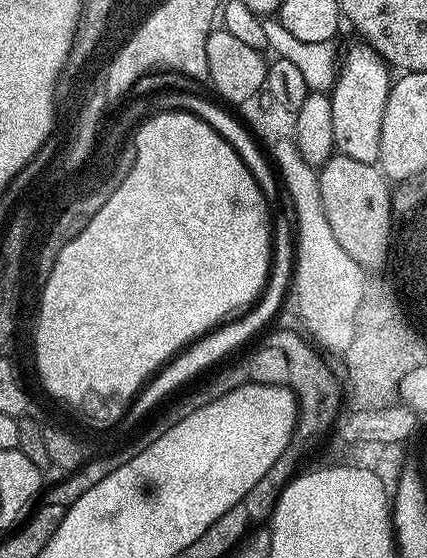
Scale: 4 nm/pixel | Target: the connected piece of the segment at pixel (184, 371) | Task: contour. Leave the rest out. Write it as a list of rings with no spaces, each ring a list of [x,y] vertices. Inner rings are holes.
[[[277,225],[272,229],[272,247],[274,251],[270,261],[270,275],[266,291],[239,318],[232,318],[221,323],[215,330],[201,336],[199,340],[189,344],[187,348],[173,356],[155,376],[149,379],[136,399],[132,401],[126,413],[127,423],[138,423],[163,396],[170,395],[175,388],[182,387],[187,380],[194,379],[199,372],[206,371],[211,364],[216,364],[223,356],[230,355],[235,348],[242,347],[255,332],[262,331],[275,318],[276,311],[281,311],[282,305],[285,303],[285,292],[293,279],[288,274],[288,236],[292,231],[294,230],[291,225]]]

